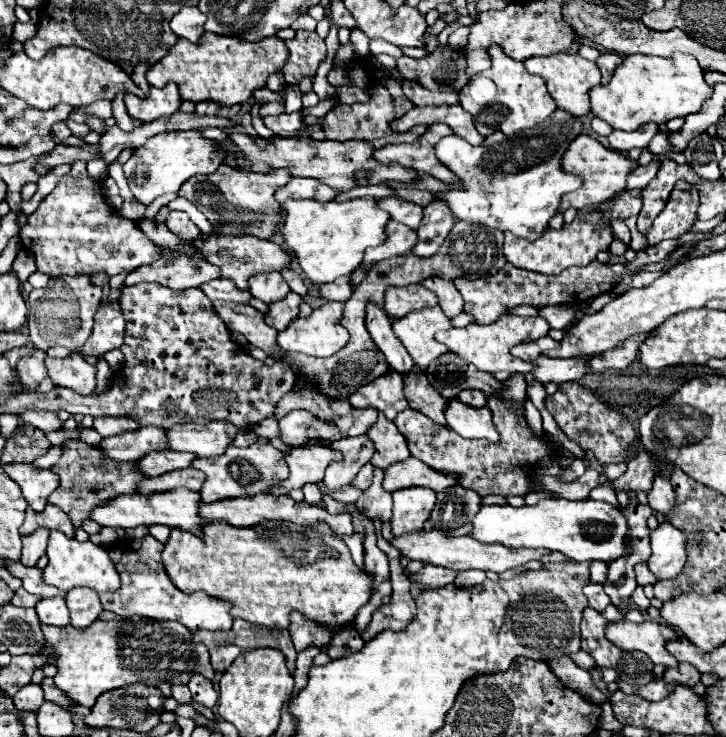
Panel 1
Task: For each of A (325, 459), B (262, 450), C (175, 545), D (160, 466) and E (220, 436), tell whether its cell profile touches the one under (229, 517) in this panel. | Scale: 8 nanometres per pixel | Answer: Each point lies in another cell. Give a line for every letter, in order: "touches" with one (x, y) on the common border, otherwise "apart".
A: touches (279, 495)
B: touches (236, 497)
C: touches (260, 523)
D: apart
E: apart

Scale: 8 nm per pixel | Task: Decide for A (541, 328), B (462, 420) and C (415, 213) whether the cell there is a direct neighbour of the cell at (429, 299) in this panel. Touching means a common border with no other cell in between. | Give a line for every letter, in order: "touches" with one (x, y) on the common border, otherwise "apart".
A: apart
B: apart
C: apart

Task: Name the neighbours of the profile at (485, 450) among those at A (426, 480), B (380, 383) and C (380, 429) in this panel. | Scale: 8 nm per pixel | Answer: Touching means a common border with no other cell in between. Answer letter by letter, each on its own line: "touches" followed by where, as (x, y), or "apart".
A: touches (436, 469)
B: touches (399, 412)
C: touches (404, 436)

